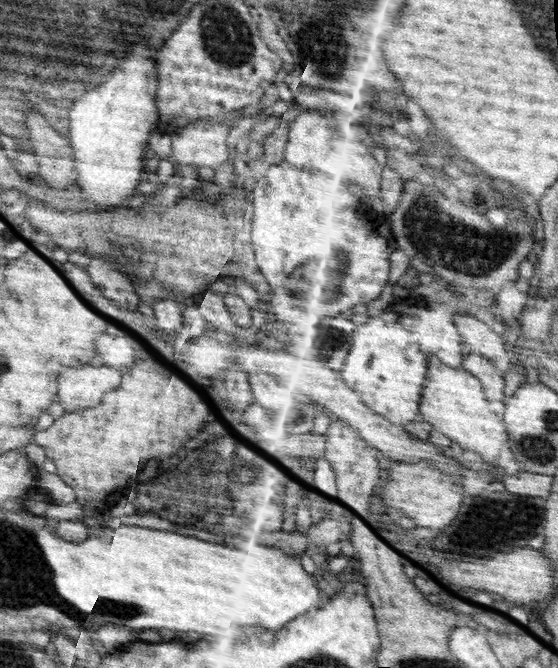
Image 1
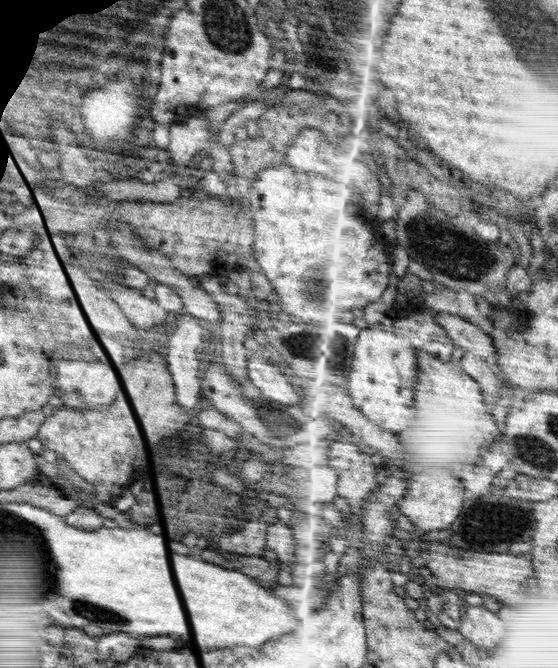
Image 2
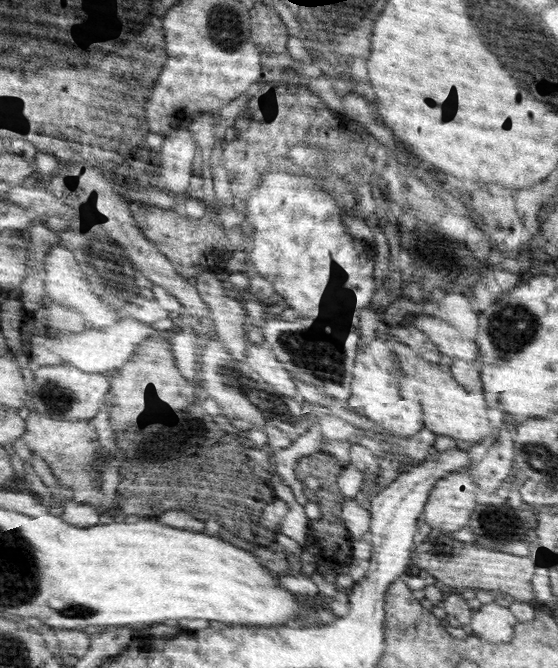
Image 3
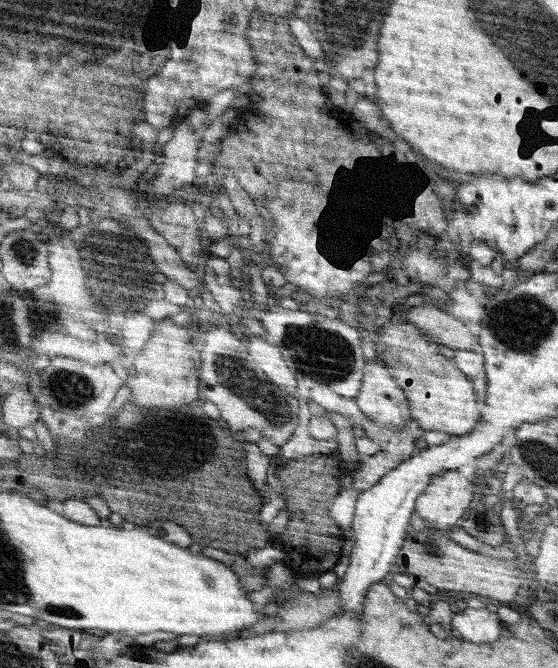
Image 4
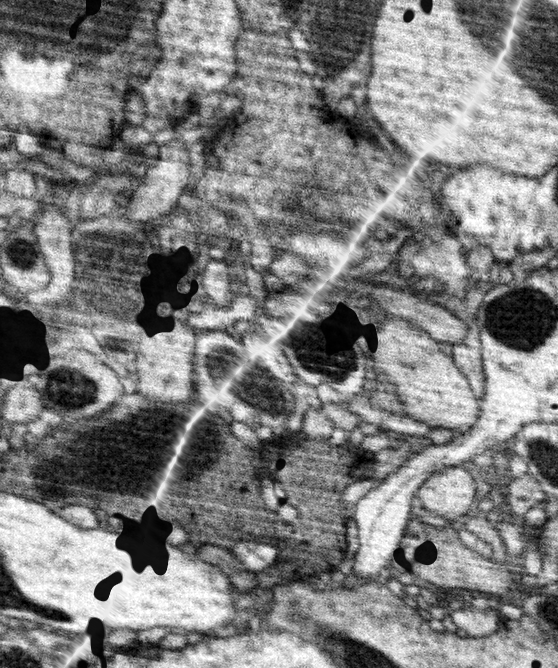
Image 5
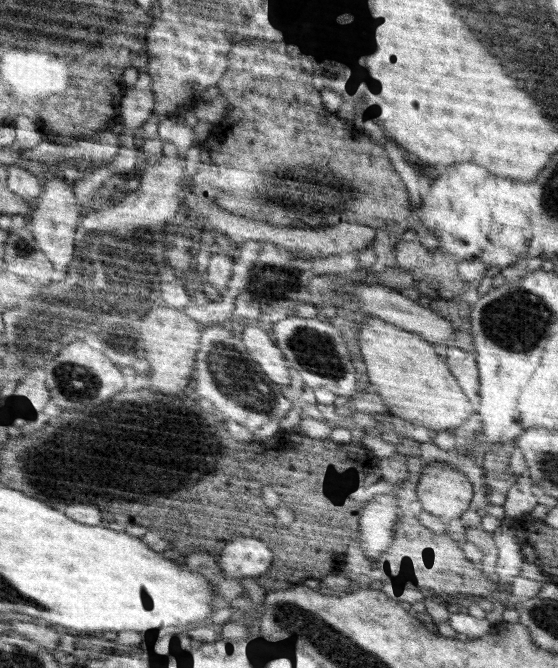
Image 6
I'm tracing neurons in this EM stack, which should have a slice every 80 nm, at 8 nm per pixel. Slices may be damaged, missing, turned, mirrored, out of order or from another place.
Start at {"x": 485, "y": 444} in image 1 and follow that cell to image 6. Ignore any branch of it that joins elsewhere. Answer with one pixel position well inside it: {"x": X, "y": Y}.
{"x": 413, "y": 382}

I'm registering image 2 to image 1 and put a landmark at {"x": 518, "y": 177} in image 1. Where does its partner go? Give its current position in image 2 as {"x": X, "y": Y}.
{"x": 511, "y": 187}

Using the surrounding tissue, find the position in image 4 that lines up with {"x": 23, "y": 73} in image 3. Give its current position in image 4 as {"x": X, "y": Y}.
{"x": 34, "y": 72}

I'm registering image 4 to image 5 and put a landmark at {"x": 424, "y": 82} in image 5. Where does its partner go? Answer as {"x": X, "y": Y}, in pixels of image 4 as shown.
{"x": 426, "y": 79}

